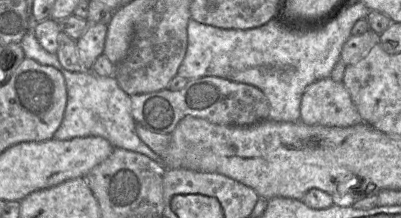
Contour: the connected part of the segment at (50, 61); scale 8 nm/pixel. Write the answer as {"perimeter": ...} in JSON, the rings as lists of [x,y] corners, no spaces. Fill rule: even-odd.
{"perimeter":[[[33,31],[28,32],[21,41],[25,57],[42,65],[57,69],[64,77],[67,89],[67,105],[63,120],[54,133],[54,140],[71,140],[77,137],[103,137],[114,148],[137,152],[158,161],[158,156],[139,138],[136,122],[131,111],[131,96],[119,86],[114,76],[102,77],[92,71],[71,72],[62,67],[56,54],[47,52],[36,39]]]}

